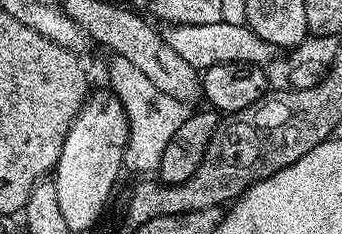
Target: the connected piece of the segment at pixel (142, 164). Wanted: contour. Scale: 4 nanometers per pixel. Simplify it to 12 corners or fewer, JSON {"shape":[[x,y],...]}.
{"shape":[[114,56],[109,91],[130,123],[125,171],[157,173],[186,121],[128,58]]}

